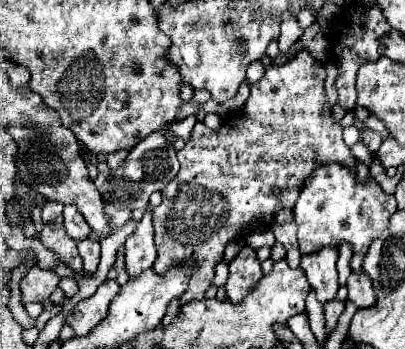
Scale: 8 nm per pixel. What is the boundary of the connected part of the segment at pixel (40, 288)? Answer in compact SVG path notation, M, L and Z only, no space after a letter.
M31 267L25 277L21 279L21 301L43 301L49 299L51 293L59 287L61 277L51 269Z

